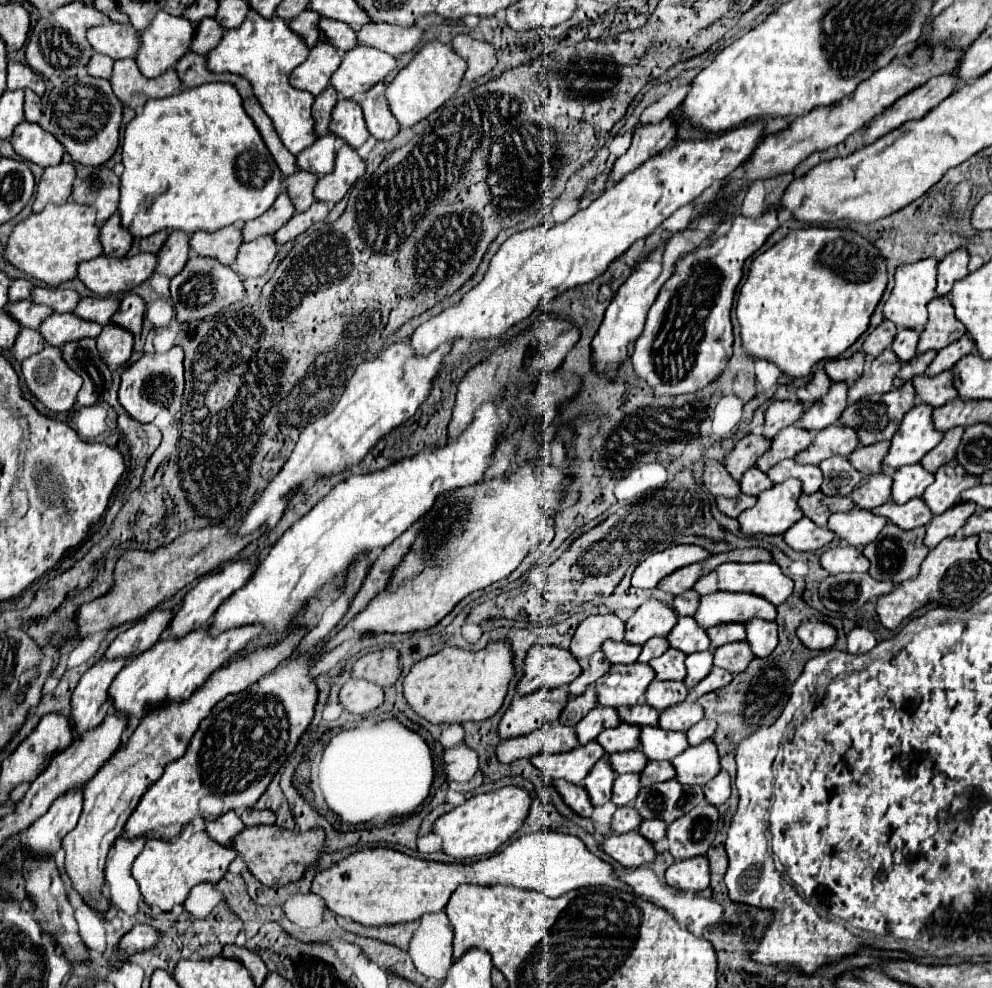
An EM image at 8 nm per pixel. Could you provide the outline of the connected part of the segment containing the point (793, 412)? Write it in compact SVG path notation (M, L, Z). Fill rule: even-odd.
M773 401L765 413L765 429L763 435L769 439L775 437L781 429L797 423L805 413L801 401Z

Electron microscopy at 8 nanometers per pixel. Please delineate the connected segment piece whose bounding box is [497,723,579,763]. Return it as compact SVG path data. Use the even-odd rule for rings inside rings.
M543 725L529 735L505 739L499 743L497 753L499 761L511 763L523 757L535 757L539 753L563 753L571 751L577 745L577 733L575 727L569 725Z

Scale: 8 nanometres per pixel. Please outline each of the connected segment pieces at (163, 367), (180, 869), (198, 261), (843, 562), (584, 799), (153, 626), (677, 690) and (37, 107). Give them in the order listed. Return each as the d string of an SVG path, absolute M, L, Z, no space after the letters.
M175 345L167 353L147 353L145 357L137 359L133 365L129 365L121 375L121 387L119 387L119 403L127 409L127 413L141 421L151 423L163 409L169 413L177 413L183 403L183 347Z
M187 825L187 827L179 833L179 837L175 837L175 839L171 839L171 841L165 841L165 839L147 839L145 849L143 849L141 855L135 859L131 873L133 873L135 881L139 883L141 895L143 895L143 899L145 899L147 905L157 905L161 911L171 911L173 905L181 905L181 903L187 899L189 891L191 891L195 885L199 885L199 883L203 883L203 881L217 883L217 881L227 873L227 867L229 867L229 863L235 859L235 855L237 855L237 851L231 851L231 849L227 849L227 847L215 843L215 841L207 835L207 831L195 831L193 825Z
M191 253L187 265L171 279L171 301L175 305L177 321L199 321L217 315L221 309L241 301L243 297L245 297L245 285L239 273L233 267L223 265L213 257L201 257Z
M839 545L833 549L827 549L821 555L821 565L837 575L843 571L867 571L869 569L869 559L863 555L861 549L855 549L851 545Z
M557 779L557 781L549 781L549 783L553 783L553 785L557 787L557 791L563 795L565 803L567 803L573 811L577 811L577 813L583 815L583 817L591 817L593 805L591 805L591 797L589 797L589 793L587 793L585 787L567 783L565 779Z
M153 611L145 615L143 619L139 619L127 631L119 633L113 639L103 659L125 659L127 661L129 657L137 657L139 653L147 651L159 641L171 617L173 617L171 611Z
M655 679L645 693L645 699L657 711L663 711L671 705L683 703L687 697L687 687L683 681L659 681Z
M25 91L25 121L37 123L41 119L41 97L33 91Z

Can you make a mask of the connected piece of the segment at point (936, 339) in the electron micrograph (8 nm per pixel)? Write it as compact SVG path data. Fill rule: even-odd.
M949 295L931 299L927 309L929 309L929 321L927 321L927 325L921 333L921 339L919 339L919 347L917 347L919 353L923 353L927 349L939 351L967 333L963 323L953 313Z

